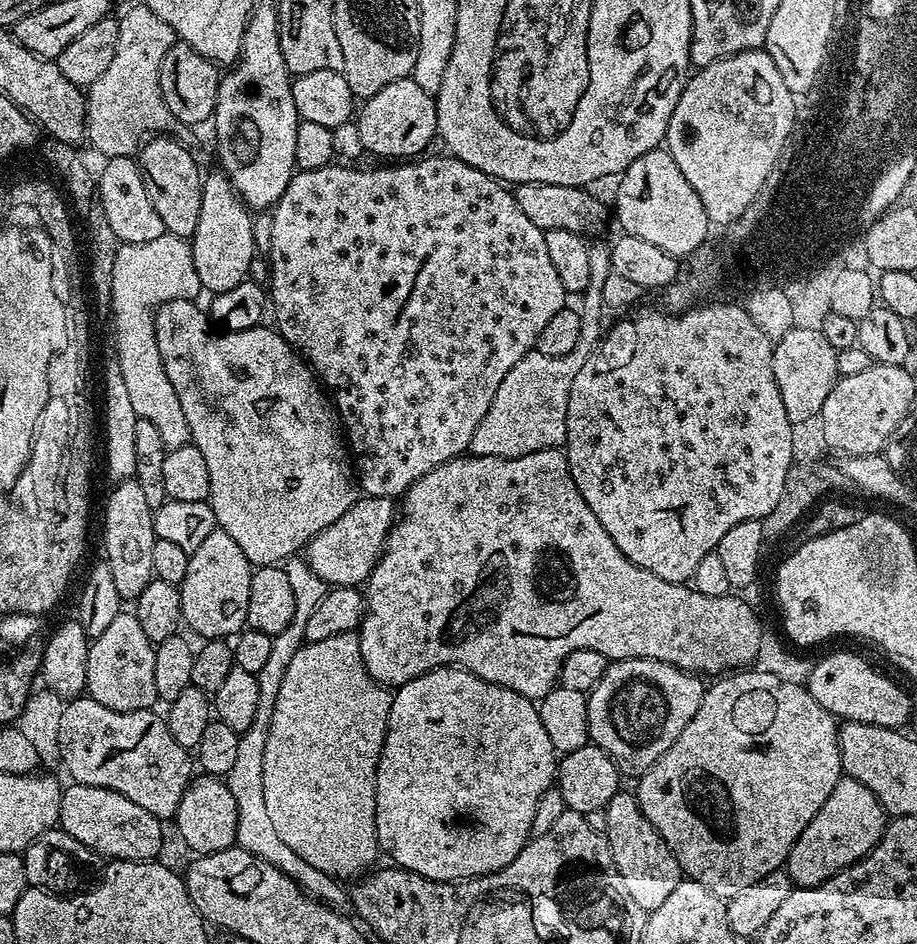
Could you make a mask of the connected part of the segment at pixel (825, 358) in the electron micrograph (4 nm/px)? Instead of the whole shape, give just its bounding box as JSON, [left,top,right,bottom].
[772,327,838,421]

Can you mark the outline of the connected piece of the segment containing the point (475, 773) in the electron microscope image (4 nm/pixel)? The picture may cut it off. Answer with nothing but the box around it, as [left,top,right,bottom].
[376,668,558,882]

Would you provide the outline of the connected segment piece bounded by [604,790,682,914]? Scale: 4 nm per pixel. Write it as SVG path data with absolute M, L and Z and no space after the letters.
M621 790L614 798L610 798L606 814L606 835L608 845L614 858L614 866L618 874L622 874L622 882L626 882L626 891L638 906L642 906L644 913L654 911L662 902L666 902L668 895L674 891L674 886L682 878L682 873L674 854L666 846L666 842L650 826L646 814L642 814L640 804L631 791Z

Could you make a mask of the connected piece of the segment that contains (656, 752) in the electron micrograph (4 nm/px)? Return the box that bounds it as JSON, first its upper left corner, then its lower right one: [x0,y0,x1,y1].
[588,660,706,778]

